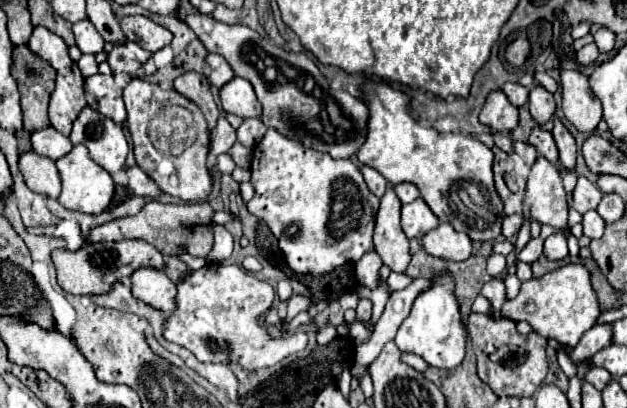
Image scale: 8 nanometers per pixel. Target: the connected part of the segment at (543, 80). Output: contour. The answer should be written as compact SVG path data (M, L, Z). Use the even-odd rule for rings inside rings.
M535 70L535 84L539 84L539 86L543 86L547 92L551 92L551 94L555 94L557 92L557 82L545 72L545 70Z

